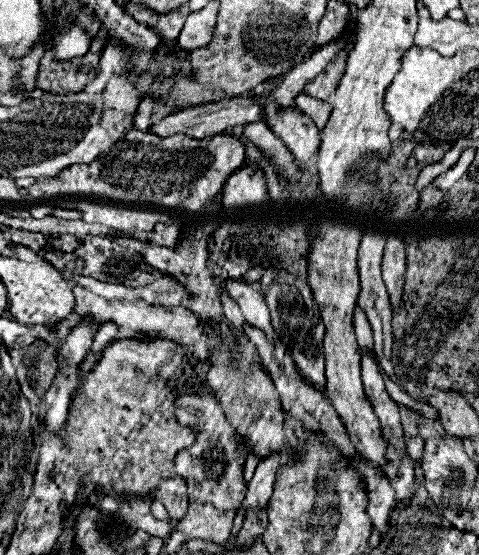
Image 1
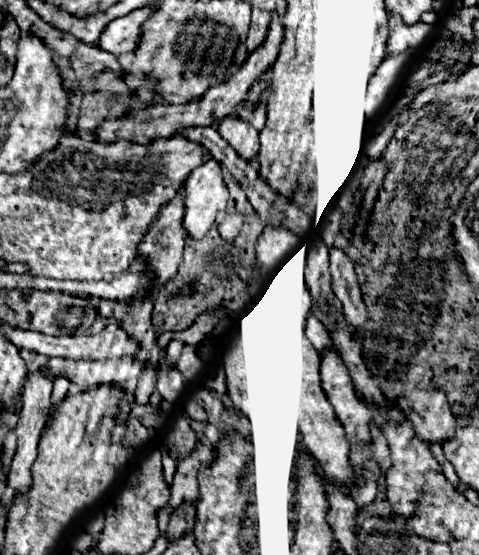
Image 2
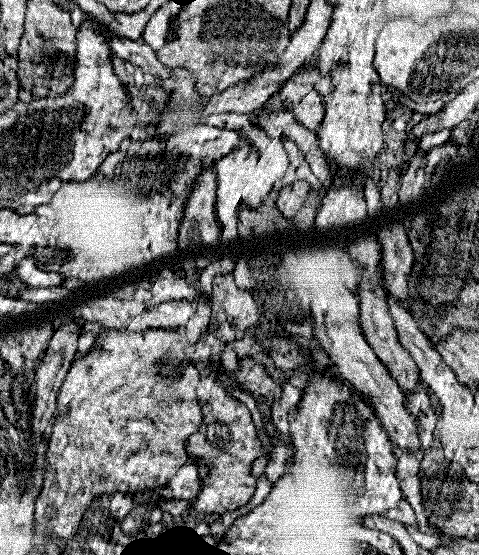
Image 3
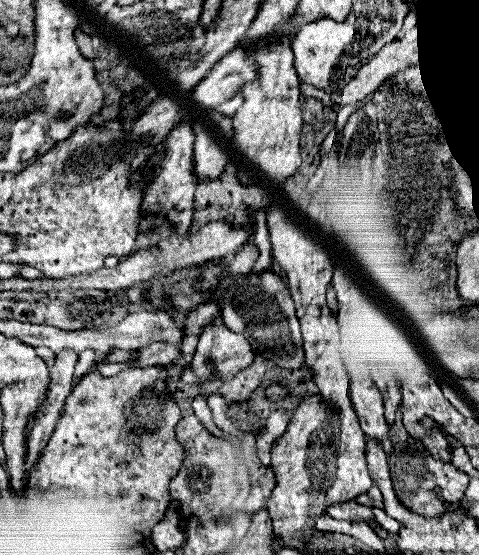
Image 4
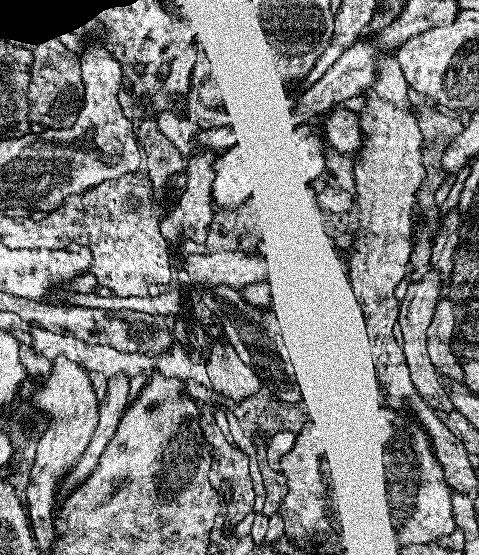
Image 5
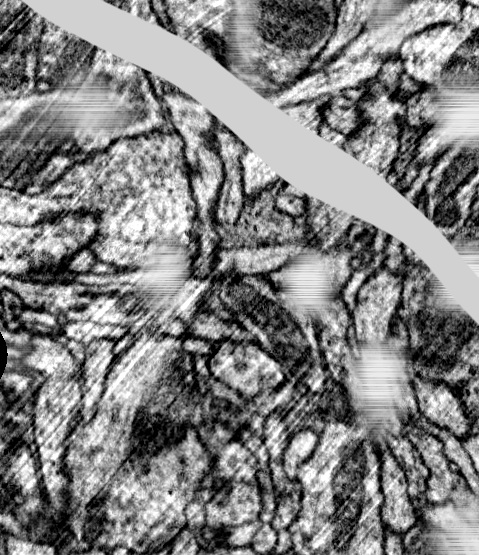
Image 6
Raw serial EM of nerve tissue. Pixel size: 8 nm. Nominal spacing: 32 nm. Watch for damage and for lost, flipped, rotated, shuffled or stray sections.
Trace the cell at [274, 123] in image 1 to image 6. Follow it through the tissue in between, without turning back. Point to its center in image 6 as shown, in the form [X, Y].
[342, 114]

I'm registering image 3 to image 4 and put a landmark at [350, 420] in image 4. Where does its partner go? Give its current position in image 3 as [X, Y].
[378, 433]

